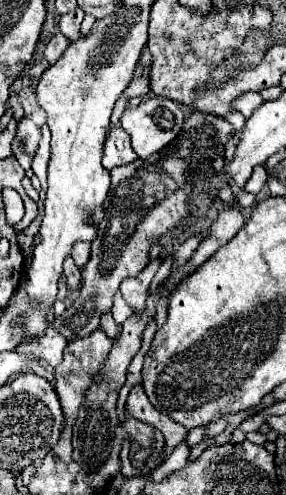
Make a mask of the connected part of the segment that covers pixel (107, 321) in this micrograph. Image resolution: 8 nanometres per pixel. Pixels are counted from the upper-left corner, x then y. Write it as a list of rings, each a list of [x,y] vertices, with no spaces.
[[[106,313],[106,315],[102,317],[102,321],[100,321],[100,329],[102,329],[110,339],[116,339],[116,337],[120,335],[120,331],[122,331],[122,327],[114,323],[114,319],[112,319],[110,313]]]

